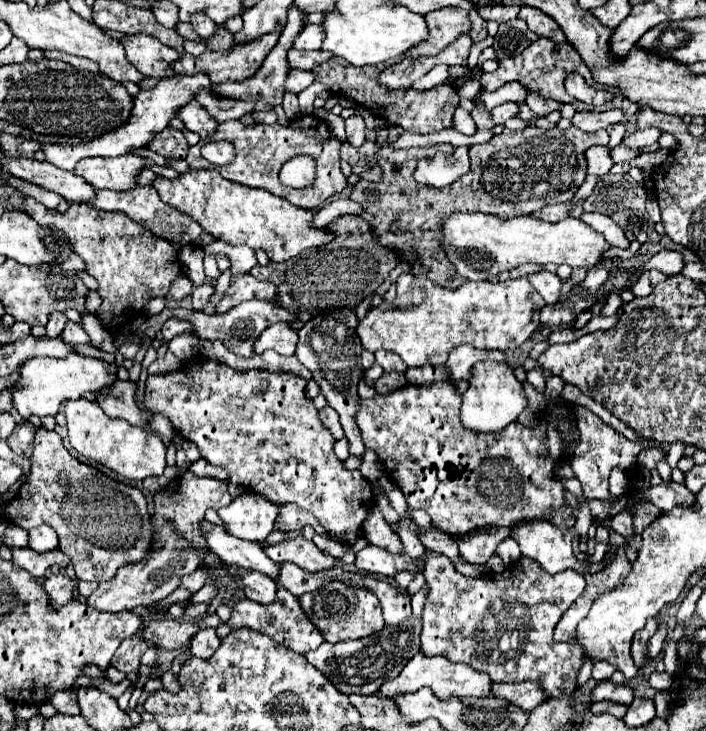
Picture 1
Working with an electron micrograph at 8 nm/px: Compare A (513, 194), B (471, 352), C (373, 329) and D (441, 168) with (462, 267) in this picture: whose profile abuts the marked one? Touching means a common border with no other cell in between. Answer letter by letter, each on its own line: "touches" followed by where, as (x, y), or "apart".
A: touches (468, 213)
B: apart
C: touches (476, 281)
D: apart

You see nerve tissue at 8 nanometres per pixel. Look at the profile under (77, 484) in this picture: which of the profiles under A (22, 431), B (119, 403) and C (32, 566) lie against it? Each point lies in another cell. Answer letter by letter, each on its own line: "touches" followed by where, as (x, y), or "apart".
A: touches (33, 443)
B: apart
C: touches (66, 555)

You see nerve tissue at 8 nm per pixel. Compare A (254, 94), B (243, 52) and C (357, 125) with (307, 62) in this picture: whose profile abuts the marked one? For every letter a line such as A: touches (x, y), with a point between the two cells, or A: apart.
A: touches (288, 59)
B: apart
C: apart

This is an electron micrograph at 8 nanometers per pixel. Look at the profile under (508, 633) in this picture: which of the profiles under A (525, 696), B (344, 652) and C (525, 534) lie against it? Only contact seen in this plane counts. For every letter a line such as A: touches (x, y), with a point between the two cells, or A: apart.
A: touches (526, 680)
B: touches (420, 635)
C: touches (549, 572)

